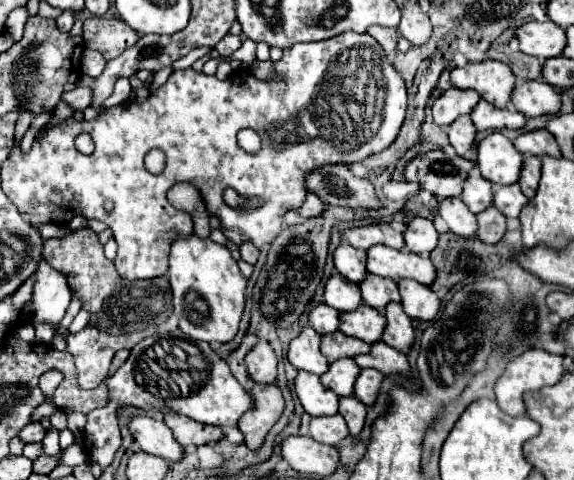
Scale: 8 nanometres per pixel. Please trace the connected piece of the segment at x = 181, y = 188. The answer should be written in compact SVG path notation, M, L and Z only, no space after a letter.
M178 183L168 191L168 201L182 211L188 211L194 217L194 233L196 235L210 235L210 217L202 203L198 189L190 183Z

